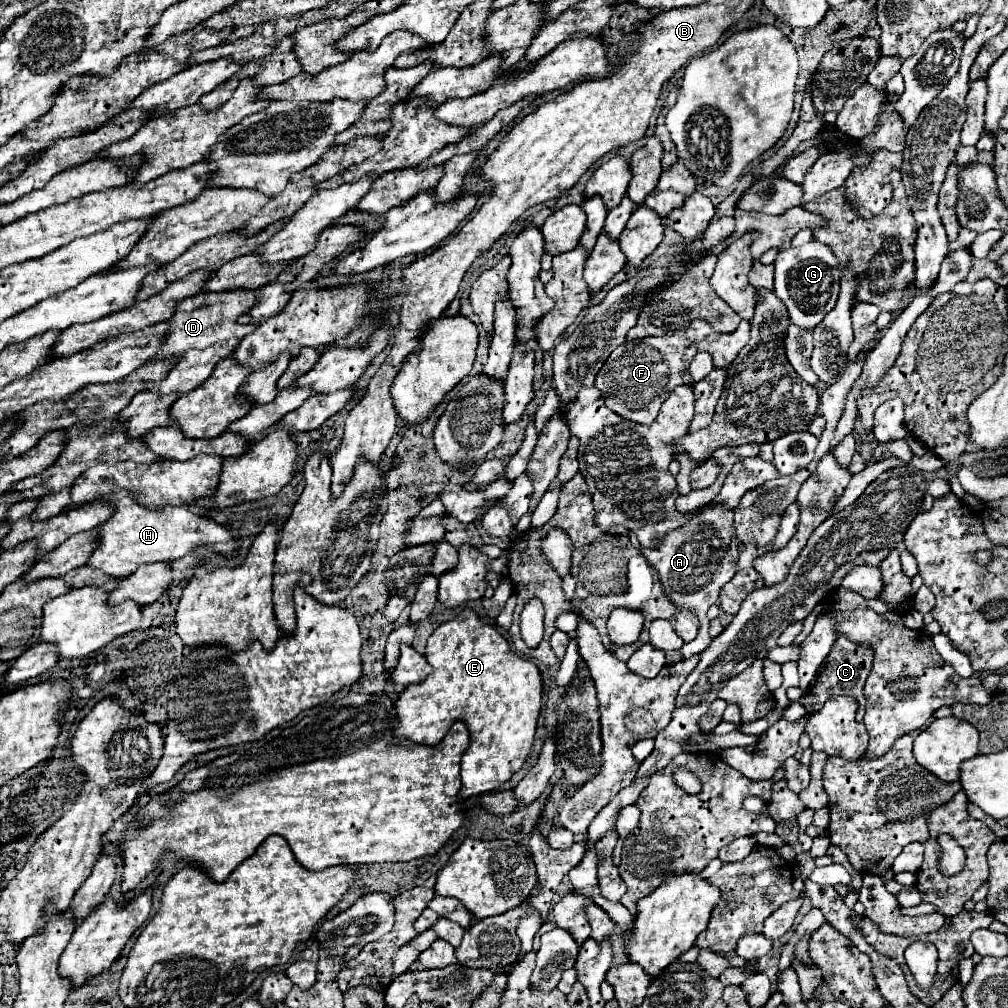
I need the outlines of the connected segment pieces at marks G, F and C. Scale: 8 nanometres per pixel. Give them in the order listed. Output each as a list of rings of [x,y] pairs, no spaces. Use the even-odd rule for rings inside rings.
[[[818,240],[802,248],[780,250],[774,260],[774,292],[786,304],[790,320],[806,330],[814,330],[822,318],[834,308],[840,290],[840,270],[836,270],[836,256]]]
[[[648,336],[640,340],[626,340],[604,362],[596,376],[596,388],[602,392],[604,404],[618,416],[638,424],[652,424],[662,402],[676,386],[692,386],[688,366],[696,352],[696,346],[684,336]]]
[[[840,634],[834,648],[830,650],[830,654],[826,656],[826,660],[822,662],[818,676],[814,680],[814,686],[808,690],[808,694],[804,694],[800,698],[800,704],[812,712],[820,710],[820,706],[832,696],[832,694],[840,694],[840,696],[852,696],[858,702],[858,714],[856,718],[862,720],[864,718],[864,684],[866,678],[870,674],[872,668],[872,648],[868,648],[866,644],[856,644],[852,642],[848,636]]]

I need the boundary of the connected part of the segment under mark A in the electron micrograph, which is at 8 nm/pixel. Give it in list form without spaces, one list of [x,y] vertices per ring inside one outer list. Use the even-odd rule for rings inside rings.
[[[708,504],[700,508],[684,526],[670,530],[654,548],[642,548],[642,556],[656,568],[666,594],[678,608],[686,608],[696,612],[700,620],[700,628],[692,646],[680,648],[684,658],[700,654],[706,644],[712,640],[708,636],[706,612],[712,604],[718,602],[722,586],[736,574],[736,534],[734,534],[734,512],[726,504]]]

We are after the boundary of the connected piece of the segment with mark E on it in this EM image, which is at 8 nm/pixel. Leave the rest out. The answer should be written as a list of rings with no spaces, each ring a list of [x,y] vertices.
[[[464,608],[458,618],[440,624],[428,638],[424,656],[432,666],[432,674],[422,684],[410,684],[404,688],[404,692],[400,692],[396,700],[396,714],[400,724],[396,726],[394,734],[418,744],[432,746],[446,736],[456,720],[462,720],[470,730],[470,748],[464,753],[461,762],[460,800],[502,786],[516,770],[522,768],[534,742],[542,708],[542,674],[538,666],[532,660],[514,654],[508,640],[494,626],[484,624],[472,608]]]

